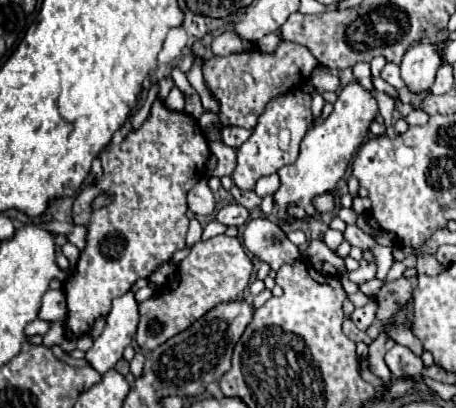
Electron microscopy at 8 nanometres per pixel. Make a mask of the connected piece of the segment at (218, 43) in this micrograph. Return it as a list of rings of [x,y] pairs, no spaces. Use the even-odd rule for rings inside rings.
[[[232,31],[222,33],[220,37],[216,37],[212,41],[212,51],[214,55],[232,55],[238,53],[242,49],[252,49],[252,43],[244,43],[238,35],[234,35]]]

